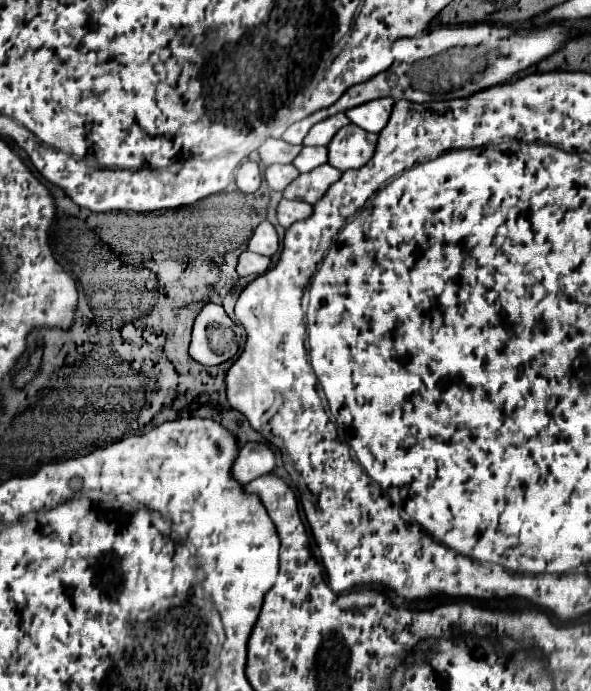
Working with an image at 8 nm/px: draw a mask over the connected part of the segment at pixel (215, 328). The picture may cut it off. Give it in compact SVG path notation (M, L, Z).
M205 304L195 318L189 354L203 366L215 366L239 352L243 327L235 324L219 304Z

